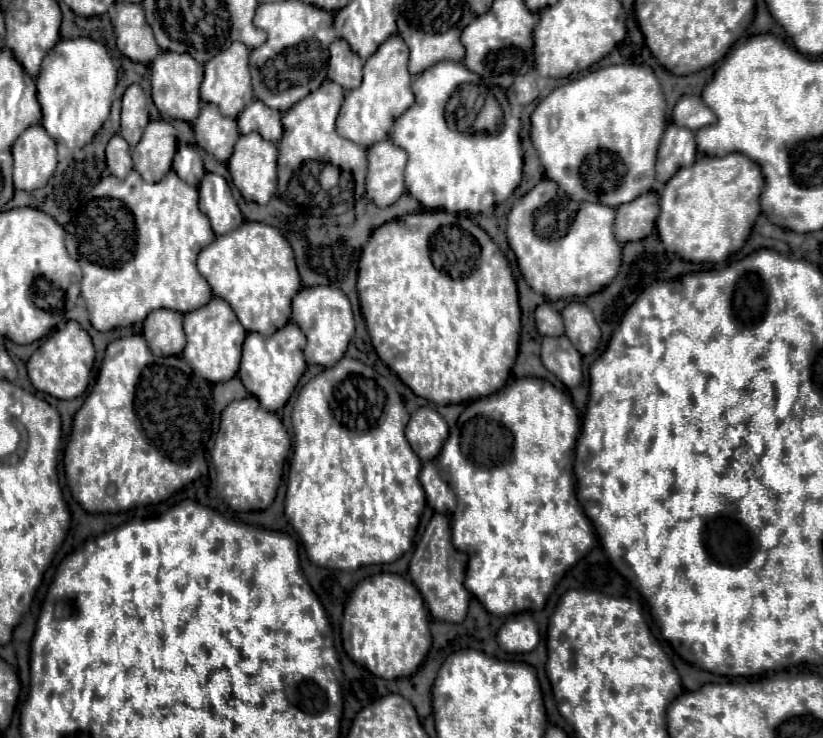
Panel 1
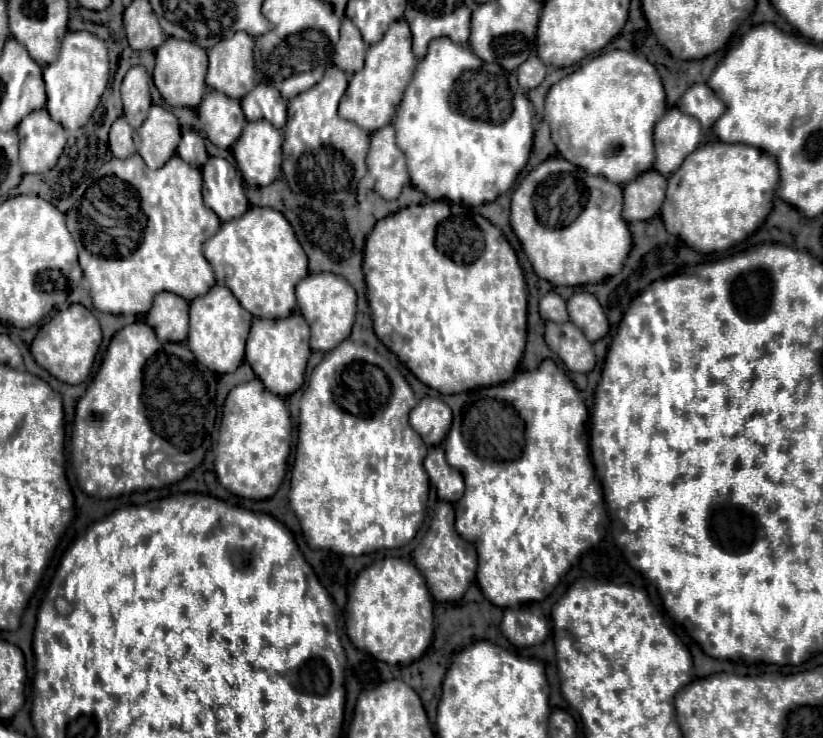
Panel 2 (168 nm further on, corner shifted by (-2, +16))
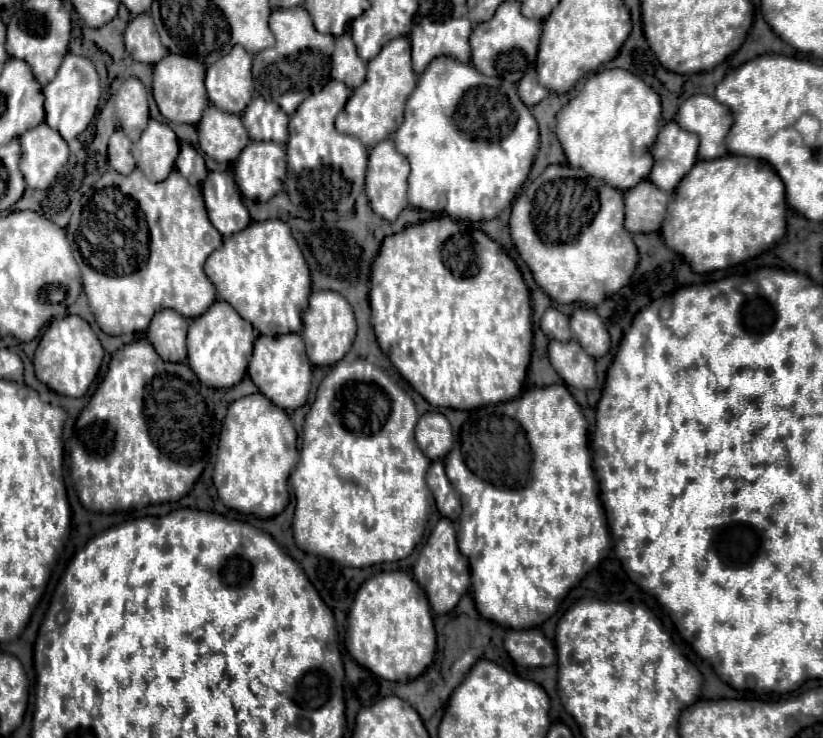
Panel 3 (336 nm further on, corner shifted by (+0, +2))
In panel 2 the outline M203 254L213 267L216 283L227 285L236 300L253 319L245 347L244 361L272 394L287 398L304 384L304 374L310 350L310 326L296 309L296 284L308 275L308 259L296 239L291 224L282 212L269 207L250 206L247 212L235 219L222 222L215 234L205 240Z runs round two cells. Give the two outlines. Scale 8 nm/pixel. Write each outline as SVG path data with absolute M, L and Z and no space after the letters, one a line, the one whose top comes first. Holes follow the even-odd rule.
M250 206L242 216L222 222L202 250L213 267L216 283L227 285L253 318L286 318L297 310L295 288L308 275L308 259L282 212Z
M298 310L286 318L254 317L245 347L244 361L272 394L287 398L304 384L304 374L310 350L310 326Z

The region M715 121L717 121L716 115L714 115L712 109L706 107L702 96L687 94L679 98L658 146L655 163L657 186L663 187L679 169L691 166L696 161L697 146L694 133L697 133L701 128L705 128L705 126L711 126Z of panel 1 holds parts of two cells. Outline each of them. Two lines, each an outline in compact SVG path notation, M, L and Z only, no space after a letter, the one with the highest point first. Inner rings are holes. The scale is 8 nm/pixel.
M687 94L681 96L676 102L672 111L670 122L677 124L677 127L689 128L697 133L705 126L711 126L717 121L716 115L704 104L702 96Z
M667 122L655 163L657 186L663 187L679 169L691 166L696 157L697 146L693 131Z

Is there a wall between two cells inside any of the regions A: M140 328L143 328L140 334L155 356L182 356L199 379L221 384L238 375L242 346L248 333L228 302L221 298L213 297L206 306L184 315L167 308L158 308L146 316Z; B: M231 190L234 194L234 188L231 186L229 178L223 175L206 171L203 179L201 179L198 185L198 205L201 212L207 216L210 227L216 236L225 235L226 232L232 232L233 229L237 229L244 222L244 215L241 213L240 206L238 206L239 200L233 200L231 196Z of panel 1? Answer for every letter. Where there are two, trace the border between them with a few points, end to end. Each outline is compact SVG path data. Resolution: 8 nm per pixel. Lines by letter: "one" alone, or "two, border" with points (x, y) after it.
A: two, border (184, 315), (183, 330), (185, 344), (181, 355)
B: one

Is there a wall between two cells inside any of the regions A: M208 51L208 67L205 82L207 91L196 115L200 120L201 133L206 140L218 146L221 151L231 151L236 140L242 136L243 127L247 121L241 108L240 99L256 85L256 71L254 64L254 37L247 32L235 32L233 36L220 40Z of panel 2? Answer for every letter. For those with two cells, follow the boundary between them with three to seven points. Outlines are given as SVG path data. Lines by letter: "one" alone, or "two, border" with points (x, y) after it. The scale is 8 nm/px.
A: two, border (207, 88), (218, 89), (239, 100)

